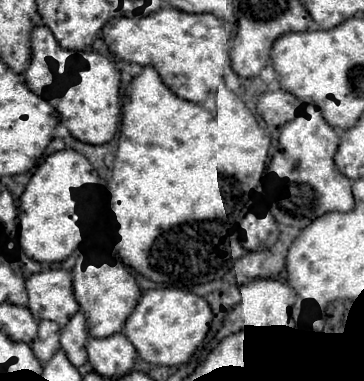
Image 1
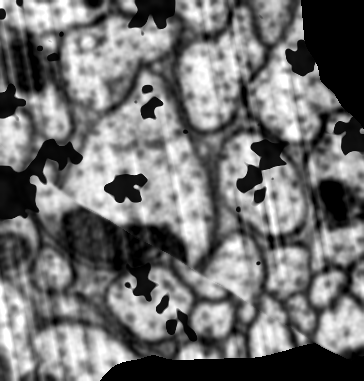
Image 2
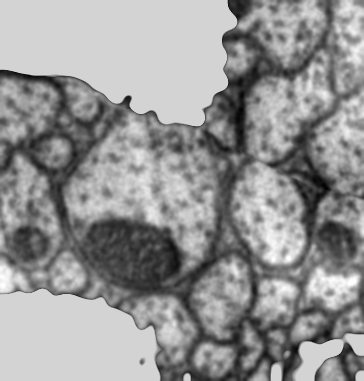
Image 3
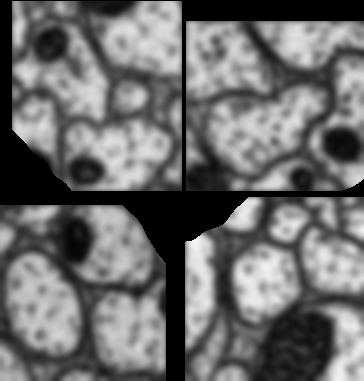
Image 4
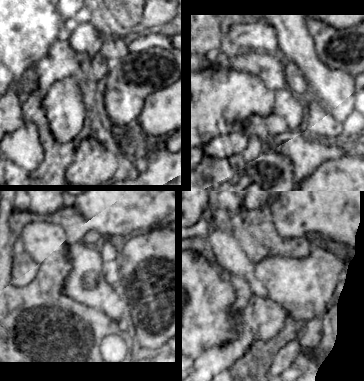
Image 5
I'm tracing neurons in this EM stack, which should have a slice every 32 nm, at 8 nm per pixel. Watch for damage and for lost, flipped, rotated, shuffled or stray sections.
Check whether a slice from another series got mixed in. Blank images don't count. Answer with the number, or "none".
5

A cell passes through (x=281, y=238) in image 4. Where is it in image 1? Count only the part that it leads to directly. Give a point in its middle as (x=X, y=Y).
(x=112, y=357)

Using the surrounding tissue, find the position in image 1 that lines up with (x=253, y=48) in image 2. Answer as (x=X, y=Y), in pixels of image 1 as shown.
(x=38, y=71)

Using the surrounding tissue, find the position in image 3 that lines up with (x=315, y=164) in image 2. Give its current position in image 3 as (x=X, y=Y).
(x=327, y=206)

